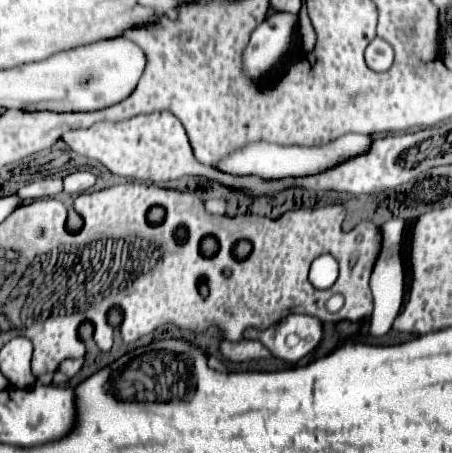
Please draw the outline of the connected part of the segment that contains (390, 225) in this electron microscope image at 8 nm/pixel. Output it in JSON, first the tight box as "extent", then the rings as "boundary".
{"extent":[368,219,406,337],"boundary":[[[390,219],[382,225],[382,251],[376,261],[376,267],[370,277],[370,289],[374,297],[374,311],[370,315],[368,323],[368,333],[372,337],[382,337],[390,331],[396,315],[400,313],[402,299],[404,299],[404,263],[402,263],[402,241],[404,241],[404,229],[406,221],[404,219]]]}

